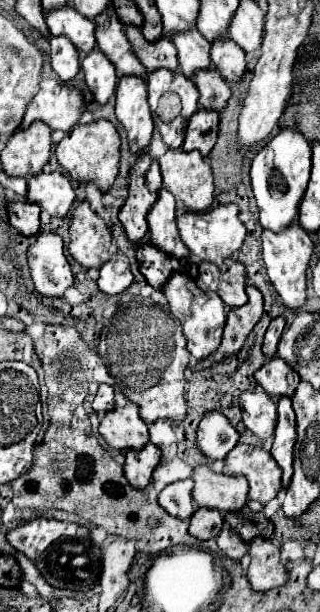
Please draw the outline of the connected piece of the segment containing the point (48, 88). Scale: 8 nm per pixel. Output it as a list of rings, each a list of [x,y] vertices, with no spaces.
[[[43,79],[39,93],[33,97],[25,111],[21,129],[27,129],[33,121],[47,123],[53,131],[69,131],[85,113],[83,93],[65,85],[59,79]]]

